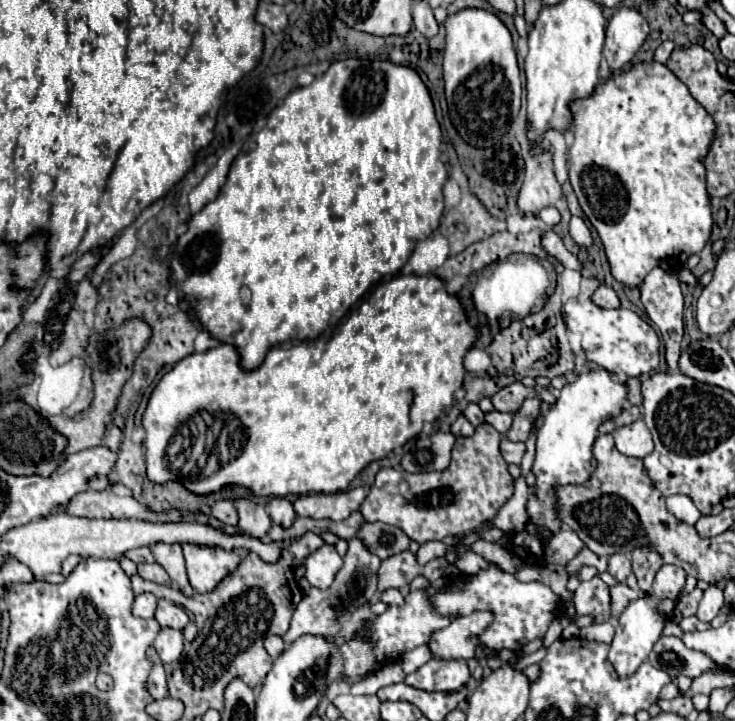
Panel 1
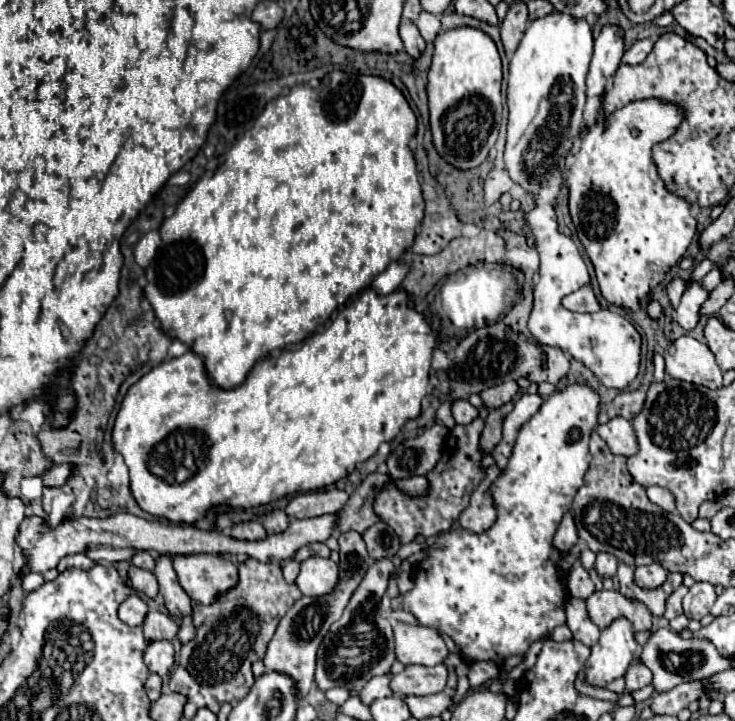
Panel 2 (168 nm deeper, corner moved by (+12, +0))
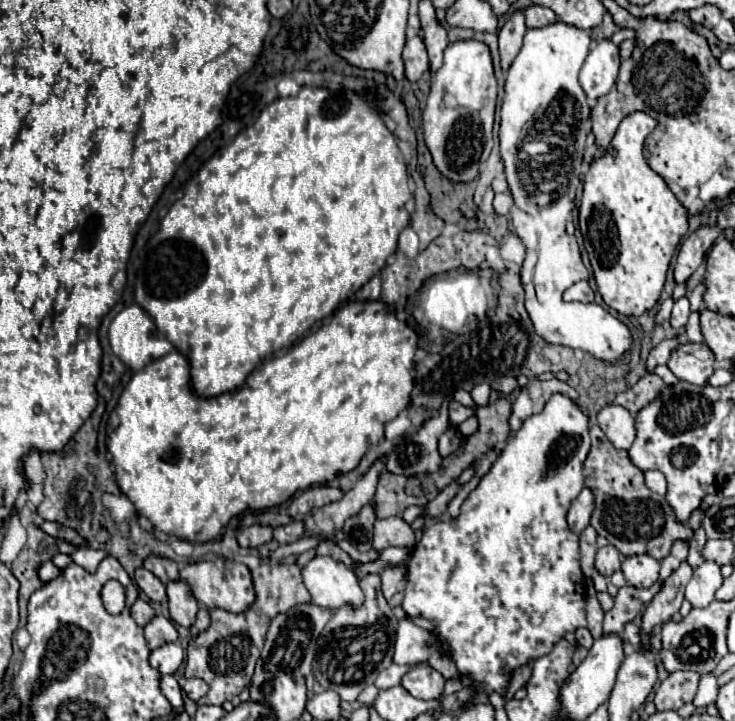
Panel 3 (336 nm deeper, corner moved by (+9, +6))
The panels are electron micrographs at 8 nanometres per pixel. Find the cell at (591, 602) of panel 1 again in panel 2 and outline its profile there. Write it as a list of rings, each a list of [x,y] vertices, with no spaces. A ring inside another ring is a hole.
[[[576,562],[566,578],[566,586],[568,586],[568,594],[580,600],[588,600],[594,594],[594,582],[590,580],[588,572],[580,566],[580,562]]]

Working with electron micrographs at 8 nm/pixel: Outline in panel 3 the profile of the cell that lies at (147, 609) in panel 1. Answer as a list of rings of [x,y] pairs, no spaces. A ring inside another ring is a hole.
[[[137,600],[133,606],[131,606],[131,616],[133,620],[139,624],[139,626],[145,626],[147,622],[151,622],[151,618],[155,616],[155,610],[145,602],[145,600]]]

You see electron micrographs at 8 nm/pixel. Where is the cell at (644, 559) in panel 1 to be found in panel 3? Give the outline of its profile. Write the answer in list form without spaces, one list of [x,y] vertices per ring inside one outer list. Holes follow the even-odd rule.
[[[657,582],[655,586],[647,588],[647,590],[639,590],[639,588],[631,588],[631,586],[623,586],[619,588],[617,596],[615,596],[615,606],[605,614],[605,622],[603,622],[603,634],[621,634],[621,626],[631,622],[635,618],[635,610],[643,610],[645,604],[651,602],[651,596],[655,596],[655,592],[659,592],[661,582]]]

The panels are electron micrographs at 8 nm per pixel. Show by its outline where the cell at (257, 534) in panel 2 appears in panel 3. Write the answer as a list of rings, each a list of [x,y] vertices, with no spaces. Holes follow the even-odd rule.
[[[249,526],[249,528],[243,528],[237,536],[239,546],[249,548],[249,550],[255,550],[255,548],[271,542],[271,538],[273,538],[271,526]]]

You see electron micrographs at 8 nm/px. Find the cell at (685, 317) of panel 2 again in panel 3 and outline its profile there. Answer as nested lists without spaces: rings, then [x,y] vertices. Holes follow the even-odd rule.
[[[679,298],[675,304],[673,304],[673,310],[671,310],[671,326],[673,328],[683,328],[687,324],[687,318],[689,318],[689,300],[687,298]]]

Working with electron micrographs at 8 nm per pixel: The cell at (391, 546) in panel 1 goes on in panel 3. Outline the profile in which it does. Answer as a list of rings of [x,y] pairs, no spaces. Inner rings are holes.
[[[389,516],[375,522],[373,548],[385,550],[389,546],[415,546],[415,534],[401,516]]]

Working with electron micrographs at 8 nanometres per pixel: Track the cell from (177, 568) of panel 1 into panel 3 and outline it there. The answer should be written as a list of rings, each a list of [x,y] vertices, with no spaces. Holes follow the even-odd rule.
[[[175,582],[167,584],[167,596],[169,596],[169,616],[175,624],[191,628],[195,624],[195,614],[199,610],[195,596],[187,588],[187,584]]]

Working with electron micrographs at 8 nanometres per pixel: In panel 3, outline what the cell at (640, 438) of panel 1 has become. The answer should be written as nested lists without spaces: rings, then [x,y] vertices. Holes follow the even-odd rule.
[[[617,404],[605,406],[597,414],[597,424],[609,438],[609,442],[619,450],[629,450],[635,440],[635,418]]]

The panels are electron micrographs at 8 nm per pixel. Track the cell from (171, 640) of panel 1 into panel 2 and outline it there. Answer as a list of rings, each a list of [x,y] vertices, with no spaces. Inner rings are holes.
[[[168,640],[150,642],[144,650],[144,664],[148,666],[150,672],[156,672],[160,676],[166,674],[170,670],[170,666],[174,664],[172,642],[168,642]]]

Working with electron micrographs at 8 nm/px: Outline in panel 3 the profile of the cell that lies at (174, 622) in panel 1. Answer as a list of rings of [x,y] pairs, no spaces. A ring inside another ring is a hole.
[[[155,616],[147,626],[145,626],[145,640],[149,650],[155,650],[163,644],[169,642],[177,642],[177,630],[173,626],[171,620],[167,620],[165,616]]]

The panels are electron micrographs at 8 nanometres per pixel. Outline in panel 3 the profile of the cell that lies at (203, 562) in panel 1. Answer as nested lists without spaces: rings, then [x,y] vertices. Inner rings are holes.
[[[217,556],[217,558],[199,560],[199,562],[189,562],[185,568],[181,568],[181,580],[187,582],[193,596],[201,604],[205,604],[209,610],[223,608],[227,612],[245,612],[255,600],[255,590],[253,590],[249,568],[229,558]]]

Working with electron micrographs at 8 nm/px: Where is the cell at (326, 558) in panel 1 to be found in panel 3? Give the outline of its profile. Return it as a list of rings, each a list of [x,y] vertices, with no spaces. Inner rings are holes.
[[[315,556],[303,566],[303,582],[311,594],[313,604],[337,610],[345,604],[359,608],[365,600],[357,576],[331,556]]]

